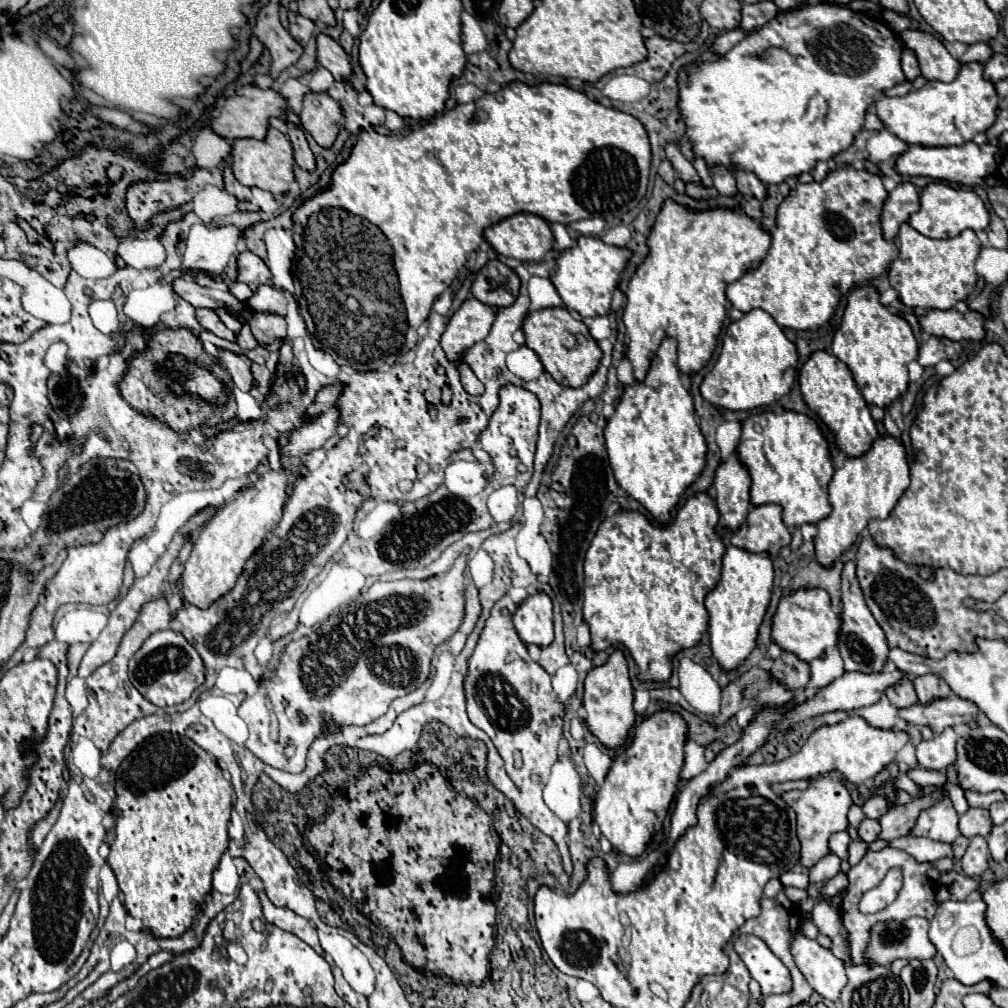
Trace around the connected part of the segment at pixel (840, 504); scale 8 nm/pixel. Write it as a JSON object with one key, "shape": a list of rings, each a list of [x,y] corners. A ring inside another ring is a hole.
{"shape":[[[892,436],[876,438],[870,452],[860,458],[846,458],[844,466],[834,472],[828,492],[832,512],[816,524],[818,534],[814,538],[814,558],[822,568],[832,568],[836,560],[856,542],[860,532],[872,520],[884,520],[890,516],[896,500],[910,484],[910,472],[906,464],[906,452]]]}

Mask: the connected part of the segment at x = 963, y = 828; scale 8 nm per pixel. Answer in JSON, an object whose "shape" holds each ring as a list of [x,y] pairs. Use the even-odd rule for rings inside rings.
{"shape":[[[970,808],[966,814],[960,816],[960,834],[966,838],[972,836],[988,836],[992,830],[992,824],[988,824],[988,810],[980,810],[980,808]]]}

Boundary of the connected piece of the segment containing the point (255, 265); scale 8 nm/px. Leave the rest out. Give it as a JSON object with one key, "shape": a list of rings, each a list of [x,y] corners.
{"shape":[[[244,252],[238,256],[238,280],[250,284],[252,290],[256,290],[260,285],[272,286],[272,277],[266,264],[252,252]]]}

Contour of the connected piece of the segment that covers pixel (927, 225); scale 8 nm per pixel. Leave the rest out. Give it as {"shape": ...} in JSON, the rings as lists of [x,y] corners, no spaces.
{"shape":[[[932,182],[920,194],[920,210],[910,216],[908,224],[928,238],[954,238],[966,228],[974,232],[986,230],[988,220],[990,220],[990,214],[976,192],[966,188],[952,188],[942,182]]]}

